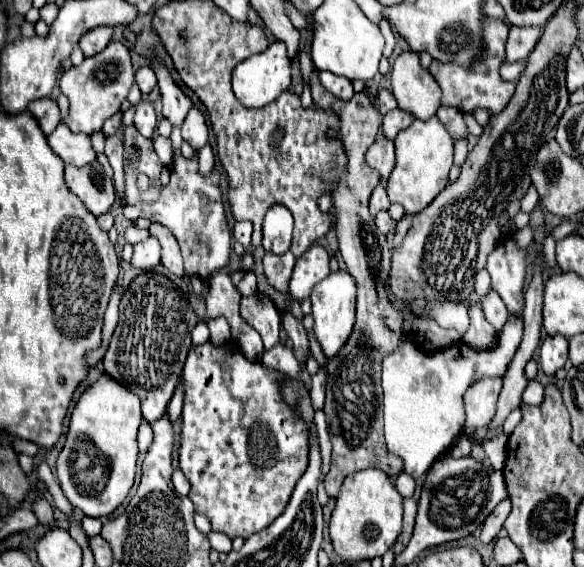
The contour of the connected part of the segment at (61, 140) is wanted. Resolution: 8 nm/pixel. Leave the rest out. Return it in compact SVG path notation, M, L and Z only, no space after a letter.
M63 122L51 136L47 136L47 142L51 150L71 166L87 166L97 158L91 148L91 138L87 134L73 134Z

